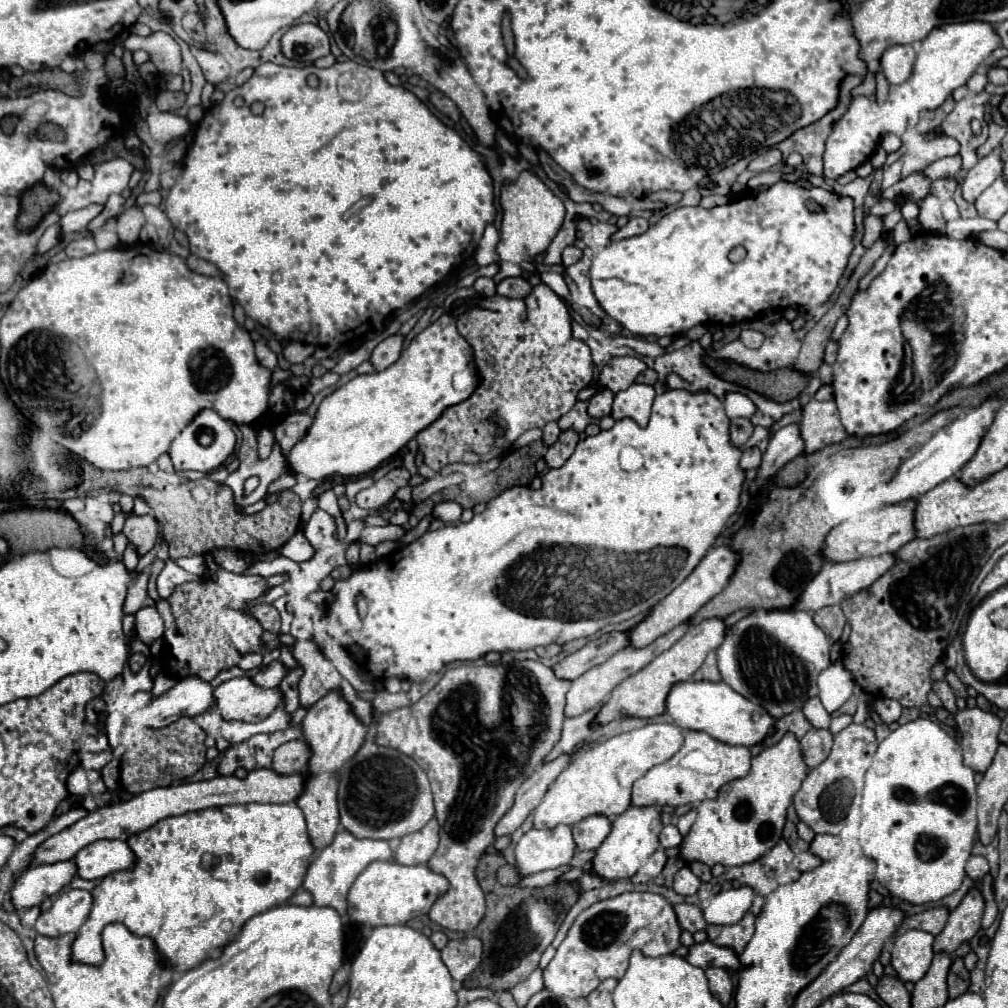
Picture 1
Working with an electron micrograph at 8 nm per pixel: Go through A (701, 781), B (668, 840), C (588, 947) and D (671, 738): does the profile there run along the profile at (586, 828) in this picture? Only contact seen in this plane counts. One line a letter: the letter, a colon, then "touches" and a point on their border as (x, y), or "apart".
A: apart
B: apart
C: apart
D: touches (592, 815)

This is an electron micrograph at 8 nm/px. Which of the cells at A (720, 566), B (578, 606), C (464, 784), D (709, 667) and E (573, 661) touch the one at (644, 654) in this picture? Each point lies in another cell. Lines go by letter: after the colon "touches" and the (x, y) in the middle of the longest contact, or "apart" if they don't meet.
A: touches (642, 647)
B: apart
C: touches (564, 699)
D: apart
E: touches (600, 663)

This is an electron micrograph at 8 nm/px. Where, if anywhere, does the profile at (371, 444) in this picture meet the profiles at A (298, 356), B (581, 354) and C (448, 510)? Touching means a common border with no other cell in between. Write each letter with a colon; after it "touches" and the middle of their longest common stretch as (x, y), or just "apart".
A: apart
B: touches (470, 393)
C: apart

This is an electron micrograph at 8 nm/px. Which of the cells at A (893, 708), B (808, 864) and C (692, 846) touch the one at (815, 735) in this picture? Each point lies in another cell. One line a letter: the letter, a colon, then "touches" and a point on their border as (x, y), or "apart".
A: apart
B: apart
C: touches (802, 757)

